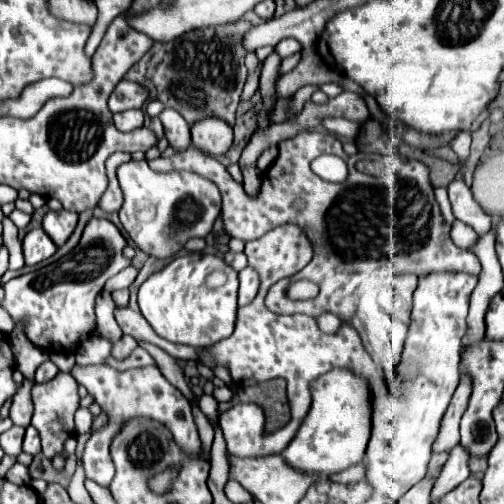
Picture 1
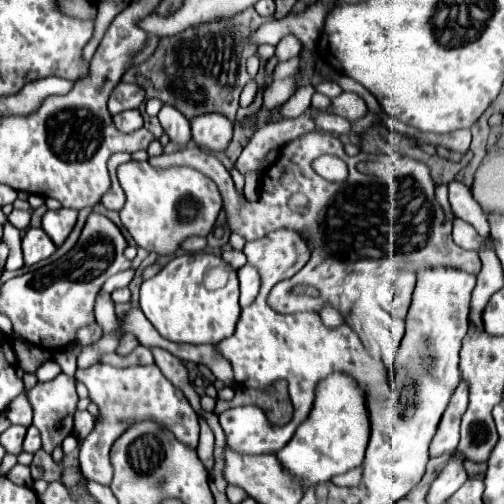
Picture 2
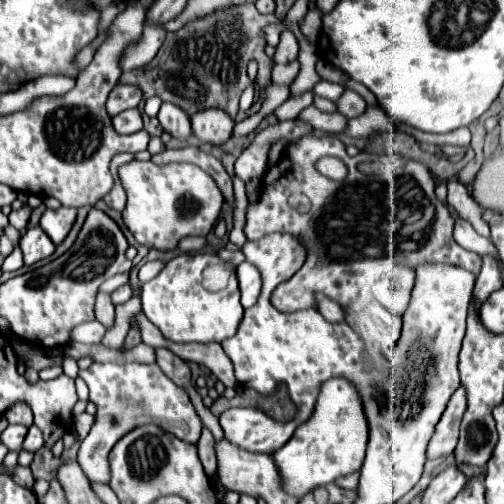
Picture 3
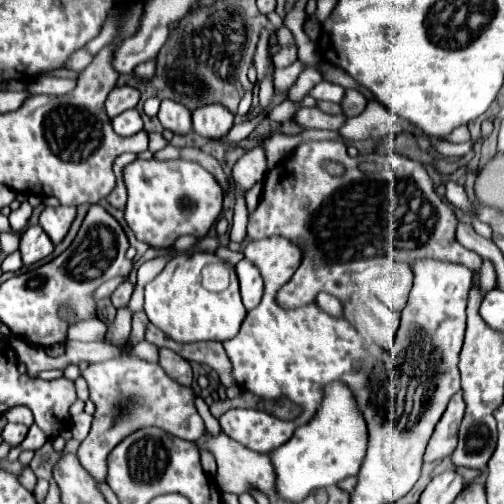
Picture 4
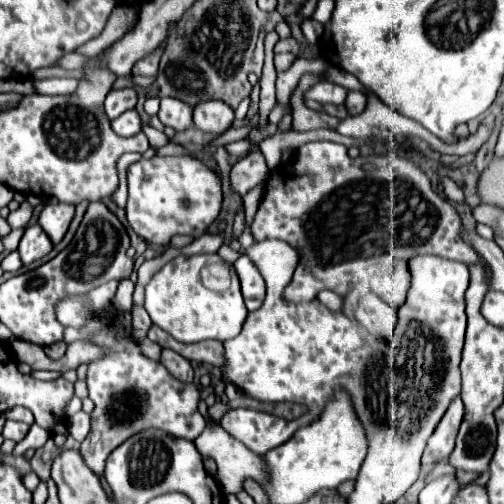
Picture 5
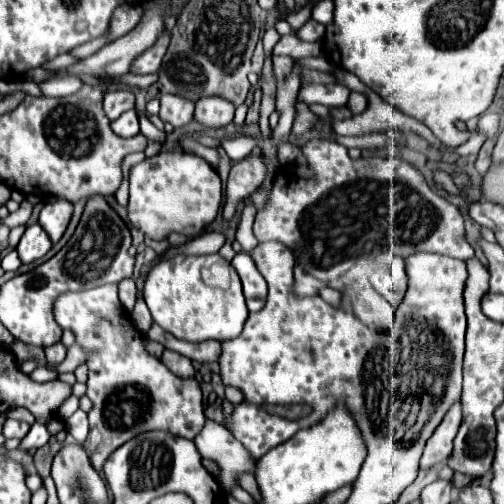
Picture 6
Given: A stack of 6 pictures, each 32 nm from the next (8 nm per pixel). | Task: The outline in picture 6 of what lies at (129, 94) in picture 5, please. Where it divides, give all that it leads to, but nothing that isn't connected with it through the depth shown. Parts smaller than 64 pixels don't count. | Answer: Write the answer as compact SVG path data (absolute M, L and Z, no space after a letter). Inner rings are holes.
M112 90L104 96L104 112L108 120L116 120L122 112L134 108L134 94L130 90Z

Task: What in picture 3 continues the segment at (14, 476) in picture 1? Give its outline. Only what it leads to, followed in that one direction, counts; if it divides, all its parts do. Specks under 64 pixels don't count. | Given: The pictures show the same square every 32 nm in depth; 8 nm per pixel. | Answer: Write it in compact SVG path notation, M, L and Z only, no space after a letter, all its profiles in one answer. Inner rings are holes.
M18 466L18 468L16 468L16 472L14 472L14 476L16 476L16 482L18 482L20 486L24 486L24 488L28 488L28 490L32 490L32 488L34 488L34 476L32 476L30 468Z

